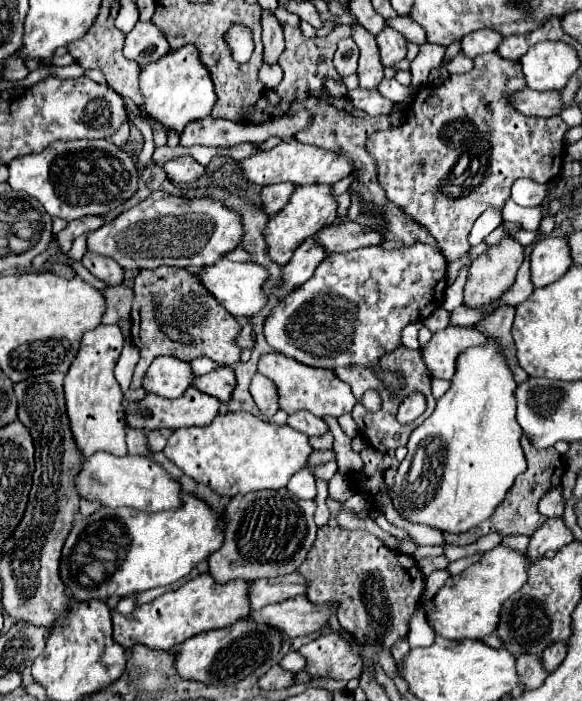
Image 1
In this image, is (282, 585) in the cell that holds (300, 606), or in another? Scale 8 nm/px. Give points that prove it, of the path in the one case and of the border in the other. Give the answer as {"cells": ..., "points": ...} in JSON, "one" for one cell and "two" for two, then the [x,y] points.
{"cells":"two","points":[[252,611],[260,610],[266,608],[268,605],[278,604],[284,602],[285,600],[294,598],[295,596],[302,596],[303,594],[306,594]]}

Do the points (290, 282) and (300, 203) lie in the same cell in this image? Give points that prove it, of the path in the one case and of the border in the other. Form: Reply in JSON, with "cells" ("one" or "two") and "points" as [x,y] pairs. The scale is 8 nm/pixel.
{"cells":"two","points":[[283,267],[289,263],[295,250],[307,238],[312,237]]}

